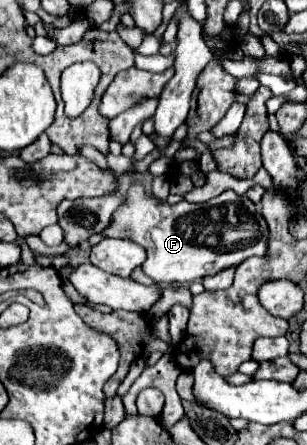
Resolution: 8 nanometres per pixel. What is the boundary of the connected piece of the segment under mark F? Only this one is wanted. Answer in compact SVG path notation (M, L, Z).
M133 183L125 205L117 209L113 225L103 235L127 237L139 243L147 251L143 271L159 285L169 281L199 281L223 269L237 267L249 257L265 257L269 247L269 227L259 207L247 195L237 195L231 189L203 205L189 201L169 205L147 197L143 187Z

